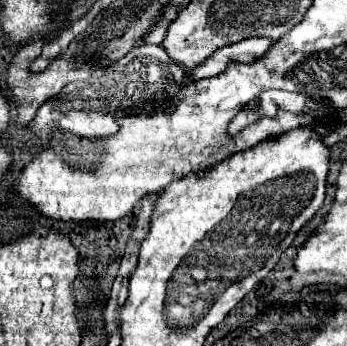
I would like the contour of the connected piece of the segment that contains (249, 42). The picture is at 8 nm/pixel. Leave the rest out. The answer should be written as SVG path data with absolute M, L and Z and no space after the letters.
M245 38L237 44L223 46L211 58L207 58L201 66L197 66L193 70L193 76L205 78L205 76L221 74L221 70L225 70L225 66L229 66L229 62L253 64L253 62L257 62L257 58L263 58L263 54L267 54L271 46L273 46L271 38Z

